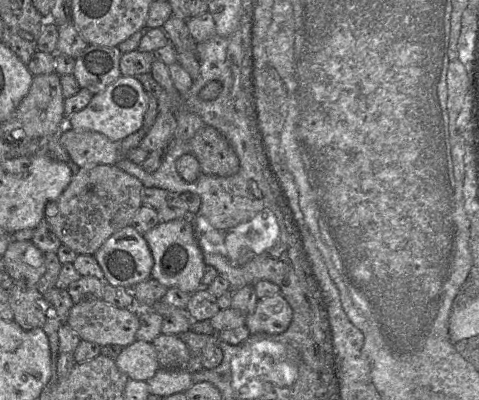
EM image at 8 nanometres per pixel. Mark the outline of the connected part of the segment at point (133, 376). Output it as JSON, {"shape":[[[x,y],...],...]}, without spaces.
{"shape":[[[141,340],[124,347],[115,364],[129,379],[136,381],[147,382],[160,369],[153,344]]]}

